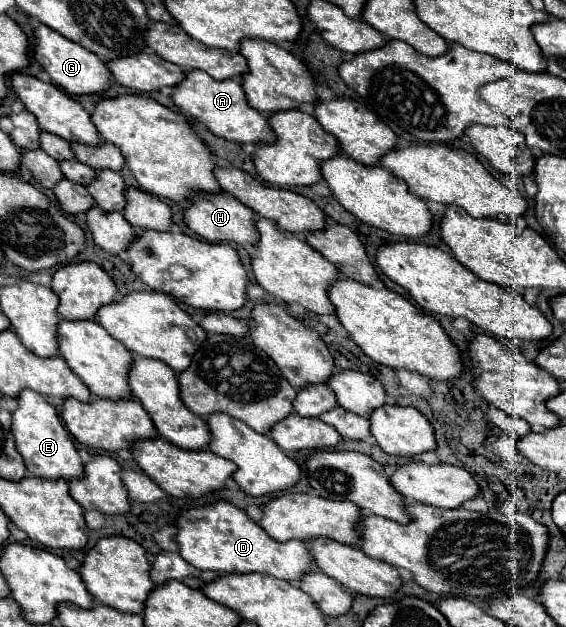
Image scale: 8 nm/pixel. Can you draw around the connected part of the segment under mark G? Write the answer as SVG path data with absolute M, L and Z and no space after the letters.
M43 23L35 27L35 47L33 47L35 61L49 73L49 77L67 93L85 95L85 93L101 93L105 91L111 81L111 73L103 59L99 59L95 53L87 51L85 47L77 45L75 41L65 39L63 35L57 35L57 31L51 31Z

